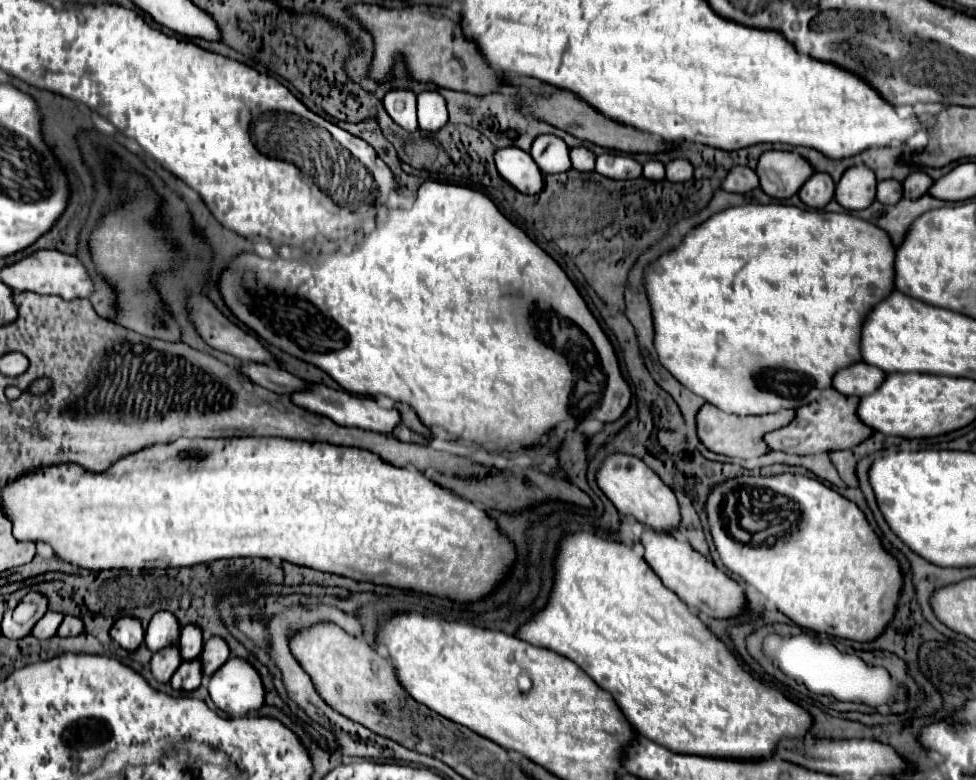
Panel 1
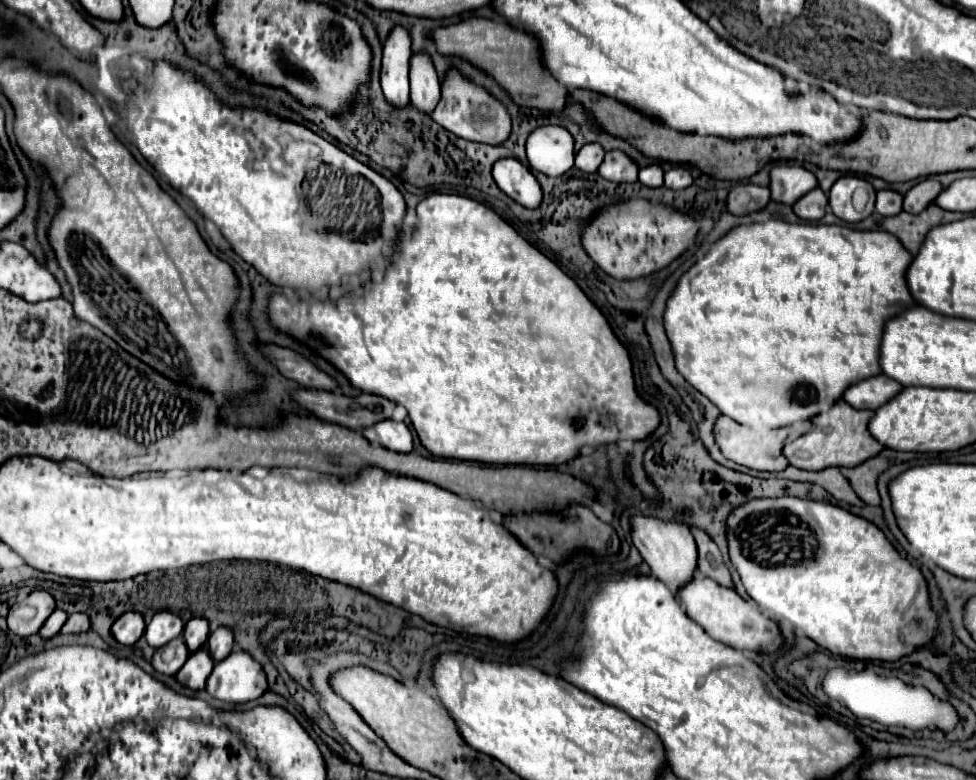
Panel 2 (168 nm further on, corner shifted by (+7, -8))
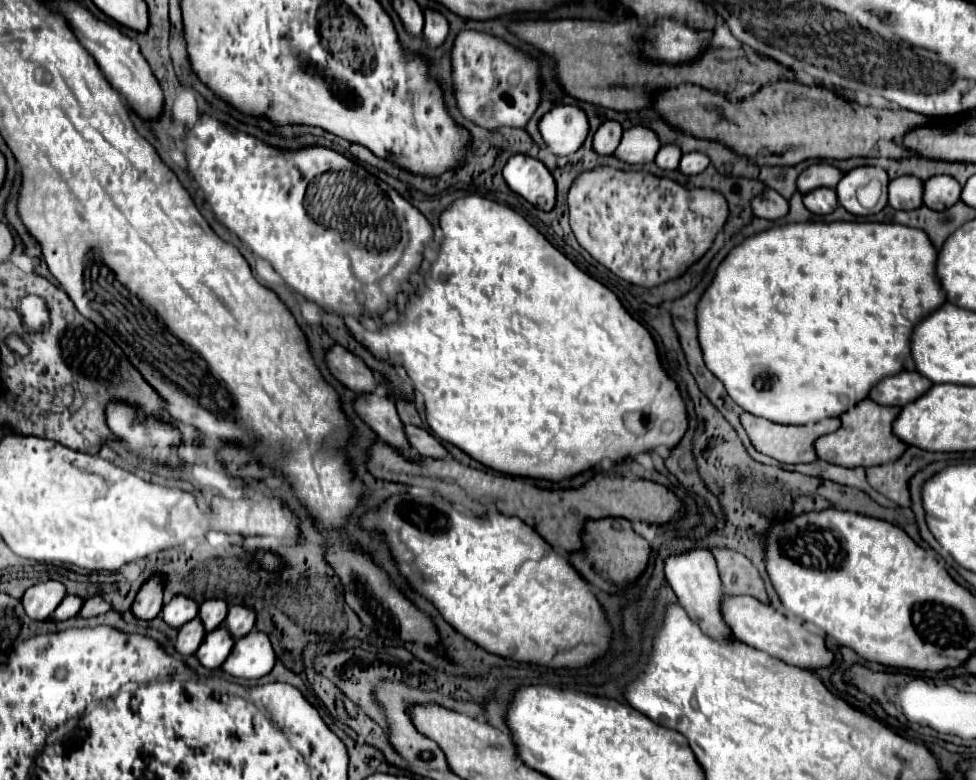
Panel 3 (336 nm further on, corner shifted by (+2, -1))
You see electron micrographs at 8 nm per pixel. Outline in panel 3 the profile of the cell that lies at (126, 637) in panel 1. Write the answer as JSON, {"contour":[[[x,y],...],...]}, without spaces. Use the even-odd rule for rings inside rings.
{"contour":[[[158,573],[140,587],[132,605],[132,611],[138,619],[154,619],[160,615],[164,587],[166,587],[166,579],[162,579],[162,575]]]}

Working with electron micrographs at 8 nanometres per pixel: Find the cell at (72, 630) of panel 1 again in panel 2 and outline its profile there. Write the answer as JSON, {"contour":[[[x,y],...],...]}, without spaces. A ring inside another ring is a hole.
{"contour":[[[71,614],[61,628],[61,634],[79,634],[89,630],[89,618],[85,614]]]}

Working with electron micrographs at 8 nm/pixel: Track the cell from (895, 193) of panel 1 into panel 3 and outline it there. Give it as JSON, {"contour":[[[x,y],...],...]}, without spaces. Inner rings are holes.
{"contour":[[[898,177],[890,181],[888,187],[888,203],[894,209],[904,209],[904,211],[912,211],[922,207],[922,195],[924,195],[924,183],[918,177]]]}

